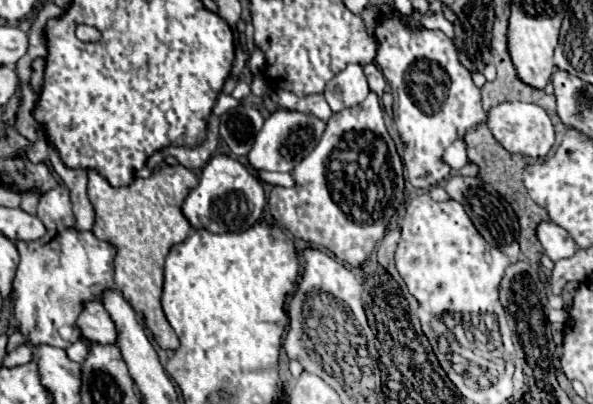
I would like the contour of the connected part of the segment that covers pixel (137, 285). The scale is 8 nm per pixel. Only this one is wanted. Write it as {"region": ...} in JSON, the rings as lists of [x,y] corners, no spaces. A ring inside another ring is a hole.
{"region":[[[168,166],[154,170],[150,178],[136,178],[128,186],[114,188],[108,184],[108,180],[98,174],[96,170],[88,170],[88,198],[96,212],[94,222],[94,236],[110,242],[116,248],[116,260],[114,260],[114,280],[116,288],[124,294],[124,298],[132,304],[136,314],[142,314],[142,322],[152,332],[154,340],[162,350],[176,350],[178,348],[178,336],[174,334],[172,326],[168,324],[162,306],[162,274],[164,274],[164,260],[170,252],[170,248],[178,242],[184,242],[190,224],[184,218],[180,206],[184,198],[188,196],[192,182],[196,184],[196,178],[190,170],[184,166]]]}

